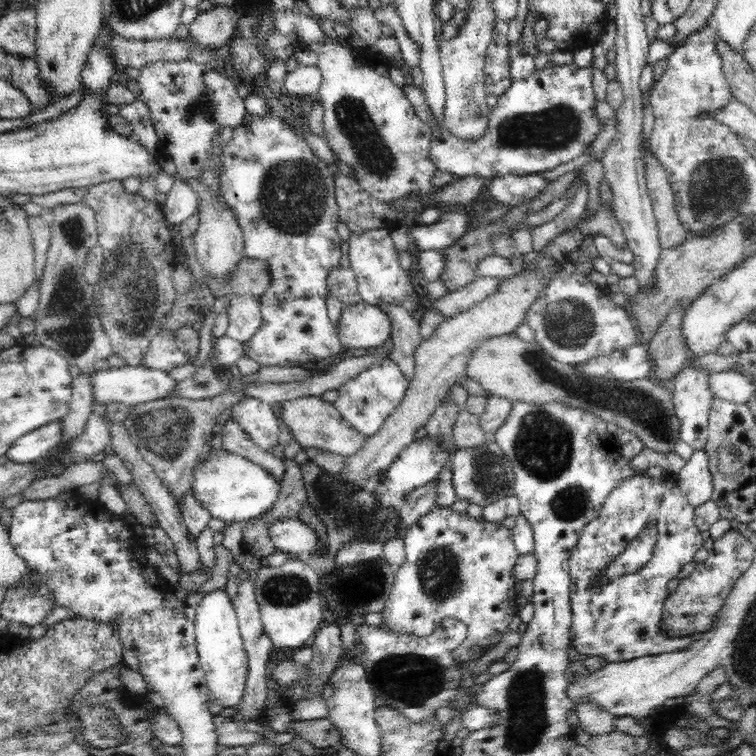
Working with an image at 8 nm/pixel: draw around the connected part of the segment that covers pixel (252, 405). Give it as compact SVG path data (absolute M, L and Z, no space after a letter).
M253 397L244 398L230 408L231 416L264 452L272 452L279 442L279 426L272 407Z

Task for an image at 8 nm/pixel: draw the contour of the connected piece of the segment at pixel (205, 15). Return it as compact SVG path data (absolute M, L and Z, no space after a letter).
M234 5L217 6L207 11L202 11L189 24L189 32L201 50L220 48L230 41L240 14Z

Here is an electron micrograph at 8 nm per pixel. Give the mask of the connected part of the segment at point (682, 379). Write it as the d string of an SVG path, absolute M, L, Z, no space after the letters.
M689 356L683 367L675 374L671 385L676 418L680 419L680 438L693 449L702 449L709 435L709 411L714 401L712 393L709 392L708 378L711 372L696 365L696 357Z

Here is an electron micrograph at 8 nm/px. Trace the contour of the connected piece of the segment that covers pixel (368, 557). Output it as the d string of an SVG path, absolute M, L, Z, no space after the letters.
M350 540L338 550L335 562L339 567L358 566L384 558L384 542L371 540Z

